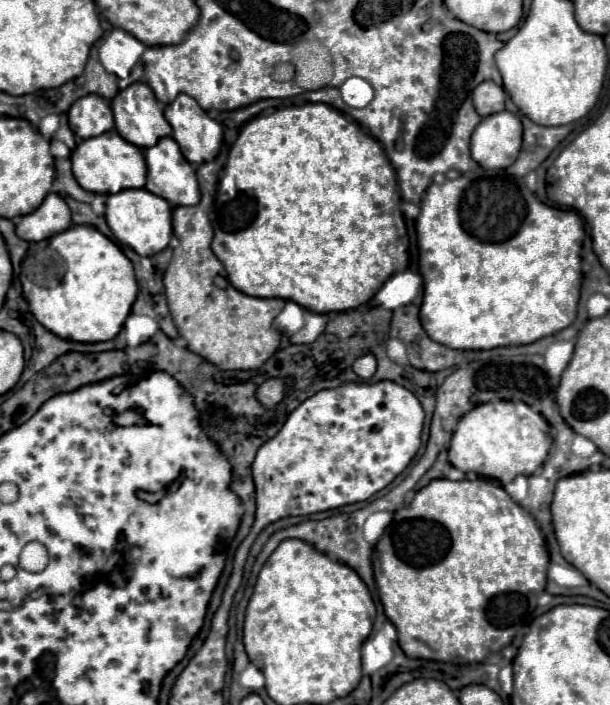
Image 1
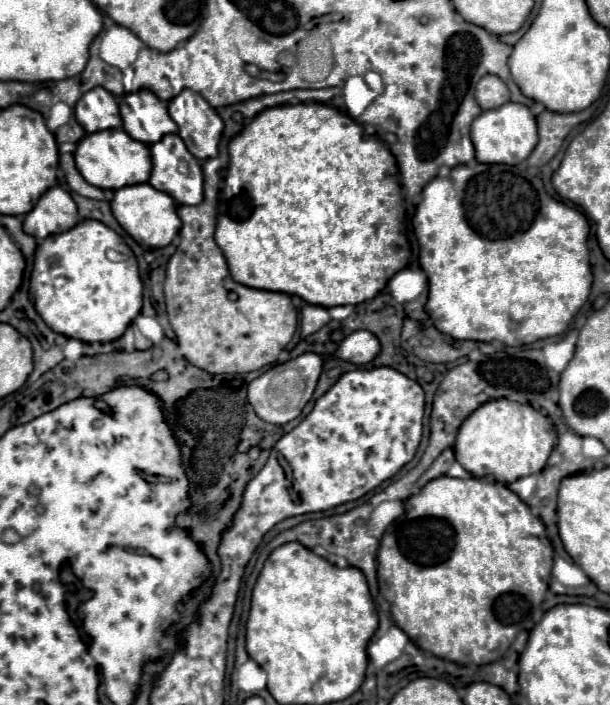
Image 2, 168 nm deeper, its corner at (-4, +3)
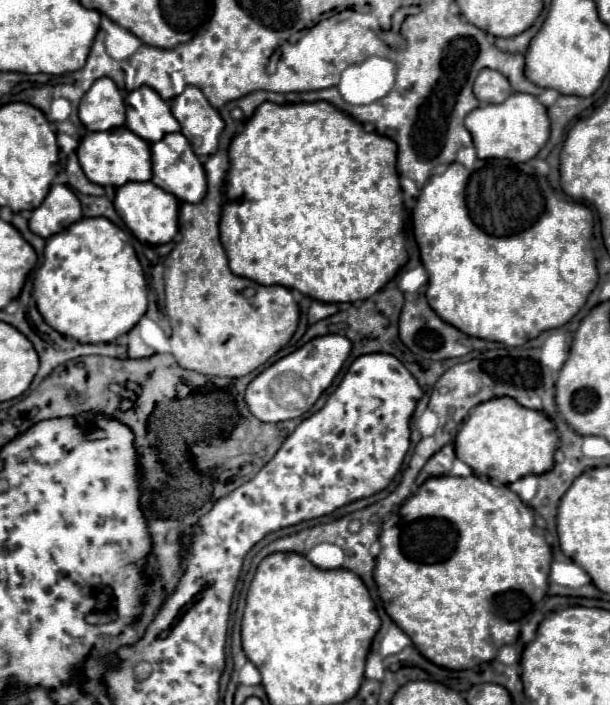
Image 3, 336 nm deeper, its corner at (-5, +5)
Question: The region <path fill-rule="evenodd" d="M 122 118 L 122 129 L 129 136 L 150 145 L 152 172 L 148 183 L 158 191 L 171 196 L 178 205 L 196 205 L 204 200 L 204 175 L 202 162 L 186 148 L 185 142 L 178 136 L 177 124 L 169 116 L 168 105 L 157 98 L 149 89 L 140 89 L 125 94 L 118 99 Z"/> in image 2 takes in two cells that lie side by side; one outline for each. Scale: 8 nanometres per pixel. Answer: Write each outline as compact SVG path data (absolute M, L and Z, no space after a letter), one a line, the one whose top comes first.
M140 89L123 95L118 99L118 105L122 118L122 129L135 140L152 145L165 135L178 133L177 124L174 124L174 120L169 116L167 103L157 98L153 92L149 92L149 89Z
M178 133L165 135L150 145L152 172L148 183L158 191L171 196L178 205L196 205L204 200L204 175L202 162L186 148Z

